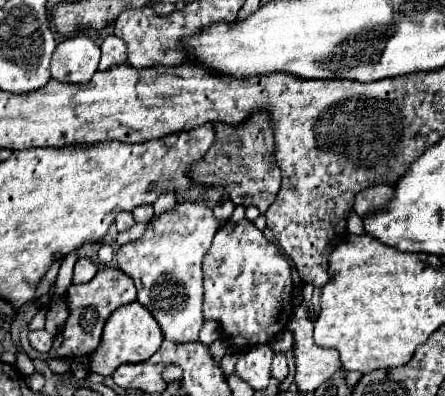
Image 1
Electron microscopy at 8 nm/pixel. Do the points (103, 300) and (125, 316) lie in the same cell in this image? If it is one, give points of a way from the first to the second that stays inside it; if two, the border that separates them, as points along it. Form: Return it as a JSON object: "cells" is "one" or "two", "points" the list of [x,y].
{"cells":"two","points":[[89,357],[93,355],[97,346],[99,346],[104,327],[111,314],[115,313],[115,310],[118,310],[121,306],[126,306],[136,301]]}

